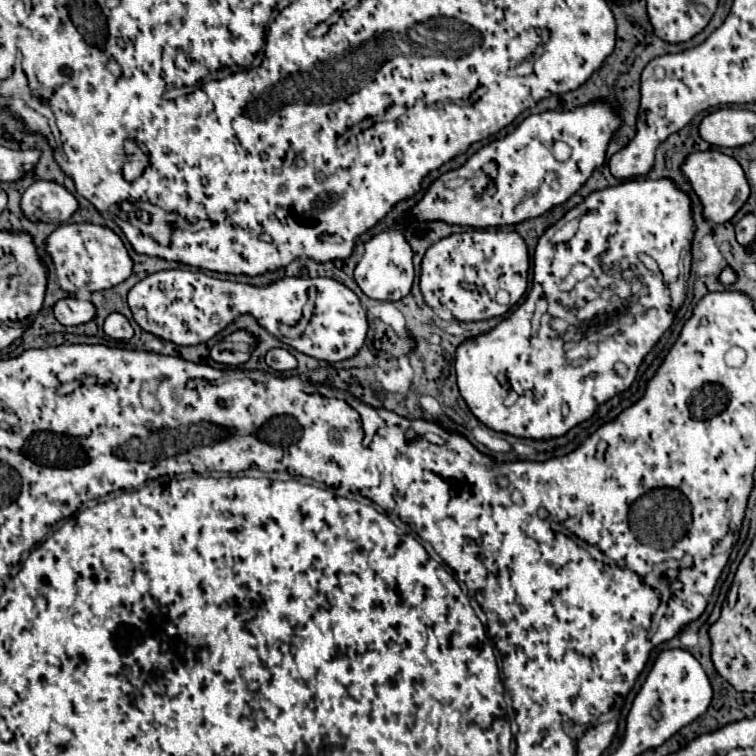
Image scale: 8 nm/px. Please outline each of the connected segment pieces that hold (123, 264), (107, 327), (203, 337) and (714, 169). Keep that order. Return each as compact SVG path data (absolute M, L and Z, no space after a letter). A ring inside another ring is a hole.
M63 224L49 236L47 252L53 258L59 286L71 294L77 288L85 288L89 292L113 288L133 274L133 260L123 240L107 226Z
M111 314L103 324L105 334L109 334L115 340L129 340L133 336L133 326L123 314Z
M163 270L149 274L141 282L137 282L129 292L129 308L133 312L135 322L145 330L151 332L163 340L181 344L181 346L193 346L207 342L217 332L221 332L227 324L231 324L241 314L253 314L257 322L267 328L275 338L281 342L293 346L295 350L325 360L325 362L339 362L355 356L359 348L365 342L367 336L367 316L361 308L361 302L353 290L349 290L345 284L333 280L333 278L279 278L267 286L251 286L251 284L239 284L239 282L227 282L213 276L207 276L203 272L191 272L191 270ZM315 288L315 306L311 310L311 316L305 324L305 328L297 328L297 324L303 320L303 308L309 300L309 290Z
M691 152L685 162L681 164L681 172L687 176L693 192L697 194L701 206L703 206L703 218L711 224L723 224L729 222L737 210L747 202L751 190L745 178L743 168L737 164L735 158L725 156L721 152Z

